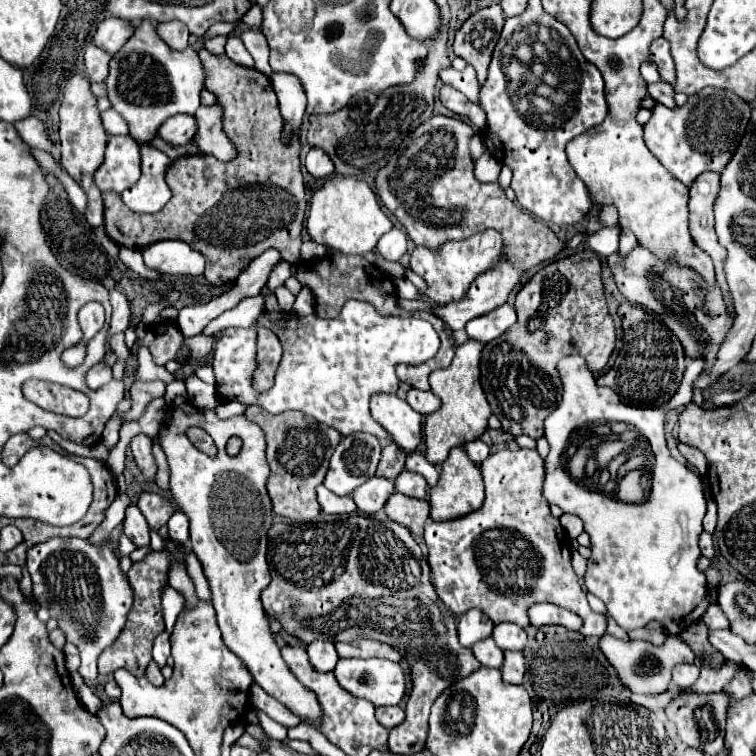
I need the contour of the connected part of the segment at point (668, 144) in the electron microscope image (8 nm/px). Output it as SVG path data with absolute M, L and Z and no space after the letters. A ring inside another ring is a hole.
M708 87L700 101L688 101L678 109L668 109L660 103L654 105L650 121L644 125L646 147L662 161L662 165L684 185L690 185L704 171L722 171L736 151L752 107L738 95Z

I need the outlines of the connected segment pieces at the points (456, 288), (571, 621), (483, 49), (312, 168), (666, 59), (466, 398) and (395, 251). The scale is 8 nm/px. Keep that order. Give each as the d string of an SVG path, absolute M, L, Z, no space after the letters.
M486 229L484 233L476 233L464 241L448 241L438 253L416 246L410 258L410 268L428 283L426 297L438 305L448 305L448 301L460 301L468 291L468 285L482 271L490 269L494 259L498 257L502 247L502 237L494 229Z
M538 603L538 605L532 605L528 609L528 617L530 617L530 623L534 627L544 627L544 625L562 625L566 629L574 629L578 631L582 621L580 617L576 617L576 613L572 613L568 609L560 609L558 605L552 605L552 603Z
M490 5L486 9L476 11L462 25L454 39L454 53L462 57L476 69L478 83L484 85L488 75L488 65L492 59L492 51L500 37L500 29L504 23L504 13L500 5Z
M310 149L306 155L306 169L316 179L326 179L334 173L334 163L322 149Z
M660 37L660 39L656 39L652 43L652 47L650 47L650 59L656 63L662 81L668 81L668 83L676 81L674 61L672 61L672 55L670 55L670 45L668 45L668 41L664 37Z
M466 341L456 349L456 355L446 369L438 369L430 375L430 387L436 397L442 401L440 409L426 417L424 421L424 443L426 443L426 459L432 465L442 463L448 457L452 447L462 447L468 441L480 439L482 433L488 429L488 417L492 415L490 405L484 397L480 385L480 351L482 343Z
M402 229L384 233L376 245L376 251L388 261L398 261L406 253L406 233Z

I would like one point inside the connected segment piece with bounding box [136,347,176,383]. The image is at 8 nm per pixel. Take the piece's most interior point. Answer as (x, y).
(147, 371)

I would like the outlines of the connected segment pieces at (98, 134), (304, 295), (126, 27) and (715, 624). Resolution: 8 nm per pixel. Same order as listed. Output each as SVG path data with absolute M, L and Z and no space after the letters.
M76 73L66 87L64 101L60 107L60 145L62 145L62 165L74 177L82 189L88 195L88 209L86 209L86 219L92 227L104 225L104 201L102 195L94 183L94 171L100 167L104 161L104 147L108 141L106 131L102 129L100 113L96 109L96 97L90 93L90 81L82 75Z
M302 287L290 313L294 313L294 315L312 315L314 313L314 295L308 287Z
M110 17L98 25L98 29L92 37L92 43L96 47L104 49L106 53L114 55L130 39L130 35L132 35L132 25L128 21Z
M710 605L708 611L704 613L702 621L704 621L710 629L728 629L728 619L724 617L724 613L720 611L718 605Z

